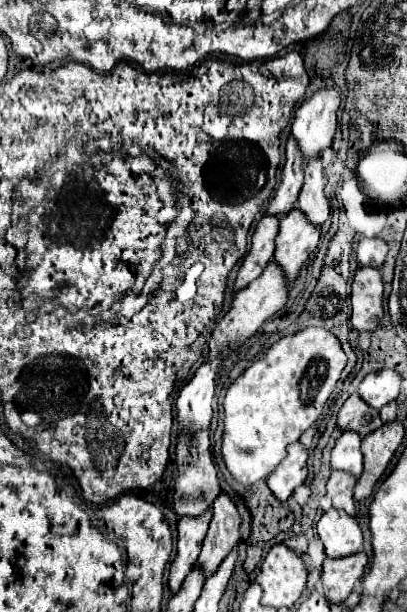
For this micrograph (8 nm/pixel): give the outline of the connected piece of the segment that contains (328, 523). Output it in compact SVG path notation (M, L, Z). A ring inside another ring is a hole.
M331 507L323 513L317 523L317 533L325 545L327 557L331 559L363 551L363 533L359 523L339 509Z

